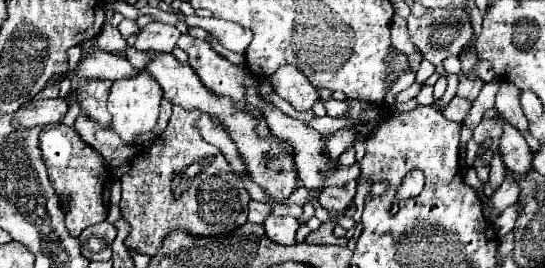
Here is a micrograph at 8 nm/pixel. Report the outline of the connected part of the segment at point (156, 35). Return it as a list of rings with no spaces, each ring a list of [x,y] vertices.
[[[149,22],[145,28],[139,30],[135,48],[137,50],[157,50],[157,52],[171,52],[179,40],[181,32],[177,26],[163,24],[163,22]]]

